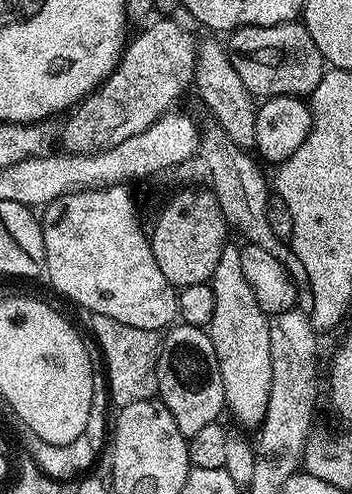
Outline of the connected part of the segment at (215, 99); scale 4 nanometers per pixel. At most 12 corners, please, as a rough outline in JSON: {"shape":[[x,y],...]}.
{"shape":[[222,42],[202,48],[194,86],[236,148],[254,148],[257,103]]}

